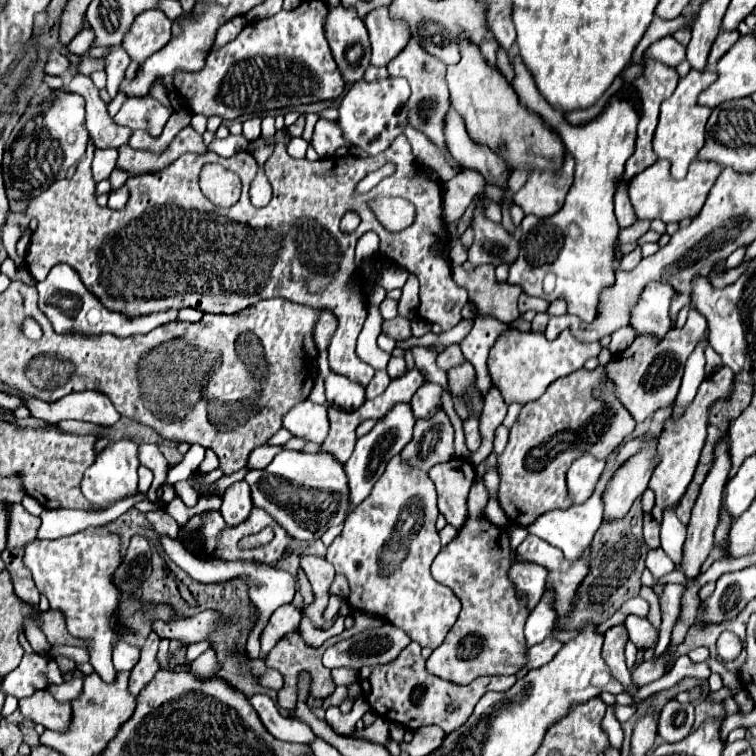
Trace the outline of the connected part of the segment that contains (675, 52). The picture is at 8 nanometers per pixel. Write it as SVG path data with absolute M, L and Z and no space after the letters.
M663 37L647 47L647 51L643 53L643 61L645 59L663 61L669 67L677 67L681 61L685 61L685 47L673 37Z

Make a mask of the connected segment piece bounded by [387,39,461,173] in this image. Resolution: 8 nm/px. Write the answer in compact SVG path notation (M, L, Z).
M411 39L409 45L387 65L387 71L391 73L391 77L403 77L409 81L411 87L411 97L409 97L409 125L415 127L417 131L421 131L445 157L445 161L457 171L461 173L461 165L451 157L447 143L445 143L445 133L443 133L443 121L449 109L449 89L445 83L445 63L435 59L433 55L429 55L427 51L423 51L423 47Z

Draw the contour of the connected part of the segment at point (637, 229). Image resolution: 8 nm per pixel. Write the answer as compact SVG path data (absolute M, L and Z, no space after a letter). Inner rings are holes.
M635 221L635 225L619 231L619 241L621 243L635 243L647 231L649 231L649 221Z

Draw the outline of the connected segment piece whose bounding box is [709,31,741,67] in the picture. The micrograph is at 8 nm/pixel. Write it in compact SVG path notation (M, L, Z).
M721 31L713 43L713 49L709 53L709 67L715 67L717 61L735 45L735 41L739 39L739 31Z

